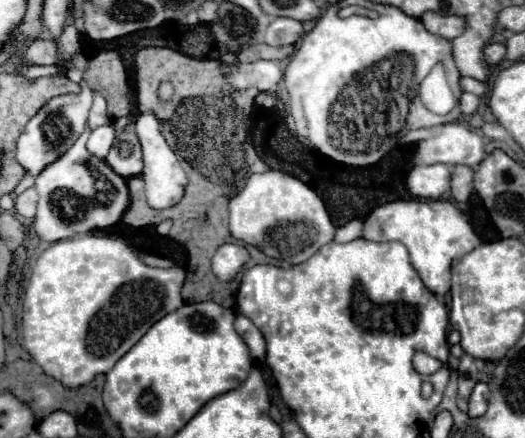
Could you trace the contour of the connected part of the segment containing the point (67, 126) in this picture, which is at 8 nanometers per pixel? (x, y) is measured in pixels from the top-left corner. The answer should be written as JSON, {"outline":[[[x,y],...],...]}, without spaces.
{"outline":[[[83,87],[83,91],[79,95],[61,95],[61,97],[53,97],[25,127],[25,131],[21,133],[21,137],[17,139],[17,161],[21,163],[21,167],[37,177],[39,171],[43,171],[43,167],[47,167],[47,163],[53,163],[55,159],[59,159],[59,155],[63,155],[75,141],[77,137],[83,133],[85,121],[87,121],[87,113],[91,107],[91,89]]]}

